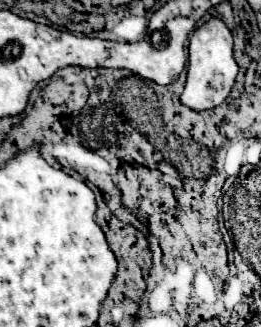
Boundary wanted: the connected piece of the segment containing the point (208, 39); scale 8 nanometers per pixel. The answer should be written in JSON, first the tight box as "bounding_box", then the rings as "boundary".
{"bounding_box":[181,19,237,111],"boundary":[[[209,19],[205,21],[201,27],[197,27],[189,39],[189,67],[187,67],[187,85],[185,91],[181,95],[181,103],[195,109],[195,111],[203,111],[203,109],[213,109],[219,103],[223,103],[231,91],[231,83],[229,77],[225,75],[223,79],[215,79],[217,75],[217,63],[221,63],[221,67],[227,67],[229,73],[233,73],[233,77],[237,75],[237,63],[233,59],[233,37],[231,31],[225,27],[225,23],[221,19]]]}

